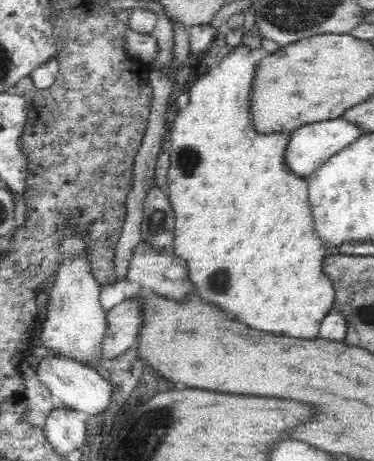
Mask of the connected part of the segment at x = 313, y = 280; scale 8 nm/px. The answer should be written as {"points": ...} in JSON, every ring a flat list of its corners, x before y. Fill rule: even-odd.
{"points":[[243,45,232,48,228,54,218,63,217,67,208,68,200,75,187,92,190,96,188,107,179,110,169,129,169,137,172,141,170,166,168,169,167,194,171,208,175,215,172,252,177,258,186,262,188,279,192,284,193,291,201,298,208,299,216,305,222,305,222,311,232,313,236,321,268,333,279,334,291,338,318,338,320,322,334,309,335,289,331,280,323,274,322,261,326,257,326,245,316,235,314,220,311,216,307,182,304,178,297,178,289,174,283,164,283,153,288,143,289,134,286,132,260,135,253,131,249,118,248,93,250,93,250,81,258,61,257,55,252,49]]}

